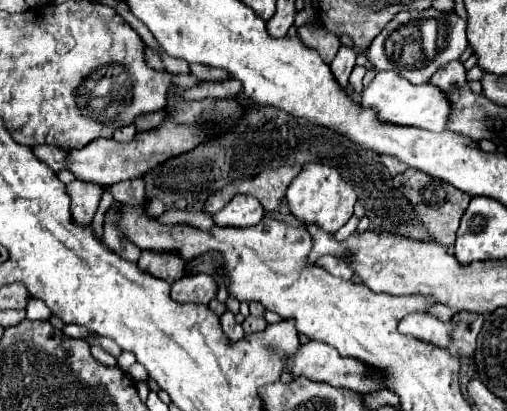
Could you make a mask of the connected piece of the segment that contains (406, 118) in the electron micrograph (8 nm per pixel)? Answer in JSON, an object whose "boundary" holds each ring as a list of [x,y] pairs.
{"boundary":[[[380,71],[376,75],[376,79],[364,89],[360,105],[364,109],[374,107],[378,121],[406,125],[406,127],[418,127],[418,129],[428,129],[428,131],[444,131],[446,119],[450,113],[450,105],[438,87],[434,87],[430,83],[412,85],[410,81],[398,77],[398,73],[390,73],[390,71]]]}

